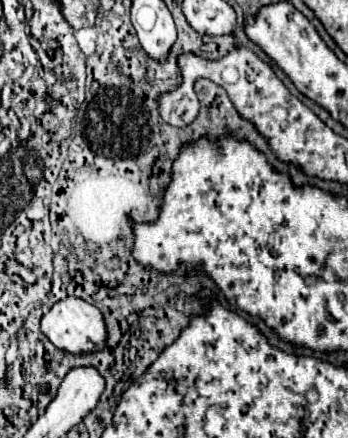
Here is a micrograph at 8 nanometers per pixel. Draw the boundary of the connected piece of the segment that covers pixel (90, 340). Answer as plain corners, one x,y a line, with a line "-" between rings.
66,297
58,301
44,317
42,317
42,333
50,339
52,345
58,349
70,353
70,355
84,355
84,353
96,353
104,349
108,331
102,313
92,305
86,303
84,299
78,297

